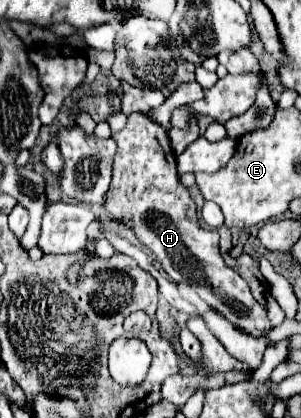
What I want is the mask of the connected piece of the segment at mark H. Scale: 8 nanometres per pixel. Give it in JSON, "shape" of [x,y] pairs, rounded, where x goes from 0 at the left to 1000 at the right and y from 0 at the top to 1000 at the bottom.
{"shape":[[[432,270],[425,289],[419,289],[419,304],[392,318],[372,318],[372,333],[392,342],[392,361],[385,361],[385,376],[379,376],[372,438],[365,438],[365,452],[352,457],[352,471],[346,471],[346,500],[365,514],[365,524],[392,529],[392,533],[412,533],[432,548],[445,548],[452,567],[525,615],[538,644],[585,677],[638,682],[664,701],[664,711],[704,739],[738,749],[771,778],[784,778],[791,787],[811,787],[811,797],[824,797],[837,806],[857,806],[857,801],[897,792],[904,778],[884,758],[877,734],[864,734],[850,725],[850,715],[837,711],[817,672],[777,644],[764,644],[744,629],[744,620],[724,600],[724,557],[718,553],[678,553],[658,538],[651,490],[645,490],[645,481],[631,476],[625,457],[605,447],[605,438],[591,433],[591,419],[585,419],[585,376],[578,376],[578,361],[565,356],[558,313],[478,270]]]}

